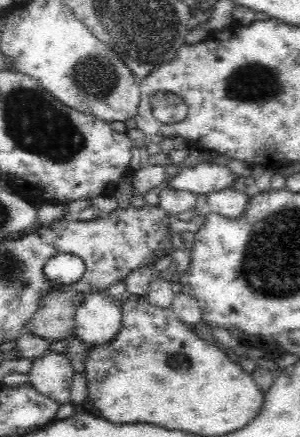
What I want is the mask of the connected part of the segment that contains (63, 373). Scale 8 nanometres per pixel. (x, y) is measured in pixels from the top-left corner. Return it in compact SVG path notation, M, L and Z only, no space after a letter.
M48 351L43 357L32 361L32 367L28 371L28 384L59 405L72 403L70 393L74 373L75 370L64 353Z

